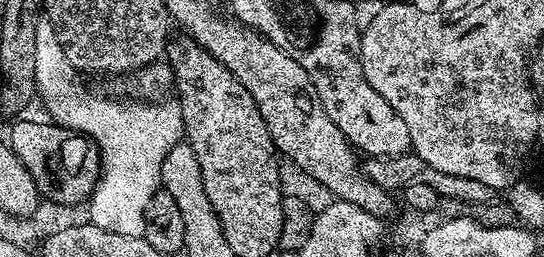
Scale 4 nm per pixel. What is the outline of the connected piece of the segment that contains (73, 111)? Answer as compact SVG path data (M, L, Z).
M40 18L35 74L38 98L47 102L51 114L48 116L60 127L79 131L99 147L101 170L99 183L89 200L89 222L109 233L142 236L149 201L161 190L161 165L165 165L169 149L184 138L179 108L174 102L118 103L115 99L94 99L79 92L75 78L75 66L65 57L51 20Z

